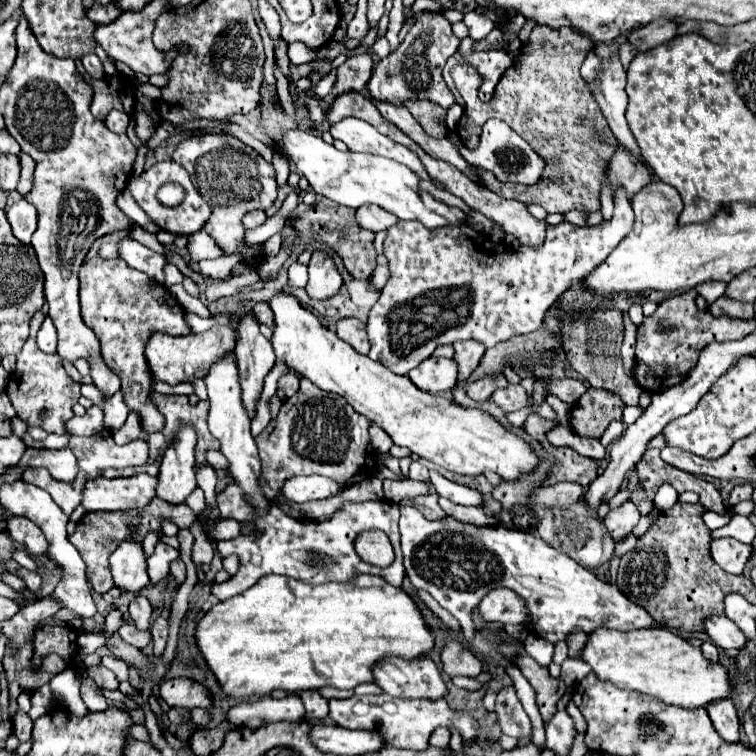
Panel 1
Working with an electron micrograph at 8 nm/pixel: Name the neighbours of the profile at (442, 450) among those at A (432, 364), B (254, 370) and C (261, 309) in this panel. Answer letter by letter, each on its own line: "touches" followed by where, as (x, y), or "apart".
A: touches (418, 387)
B: touches (273, 349)
C: touches (272, 313)

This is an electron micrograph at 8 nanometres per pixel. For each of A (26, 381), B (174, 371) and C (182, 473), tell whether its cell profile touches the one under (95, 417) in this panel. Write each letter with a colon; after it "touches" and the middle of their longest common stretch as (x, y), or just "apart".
A: touches (65, 425)
B: apart
C: apart

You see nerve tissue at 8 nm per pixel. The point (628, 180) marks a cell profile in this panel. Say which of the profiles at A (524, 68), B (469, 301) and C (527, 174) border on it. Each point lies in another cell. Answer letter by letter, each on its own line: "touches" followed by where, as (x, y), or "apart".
A: touches (613, 153)
B: touches (625, 194)
C: apart

